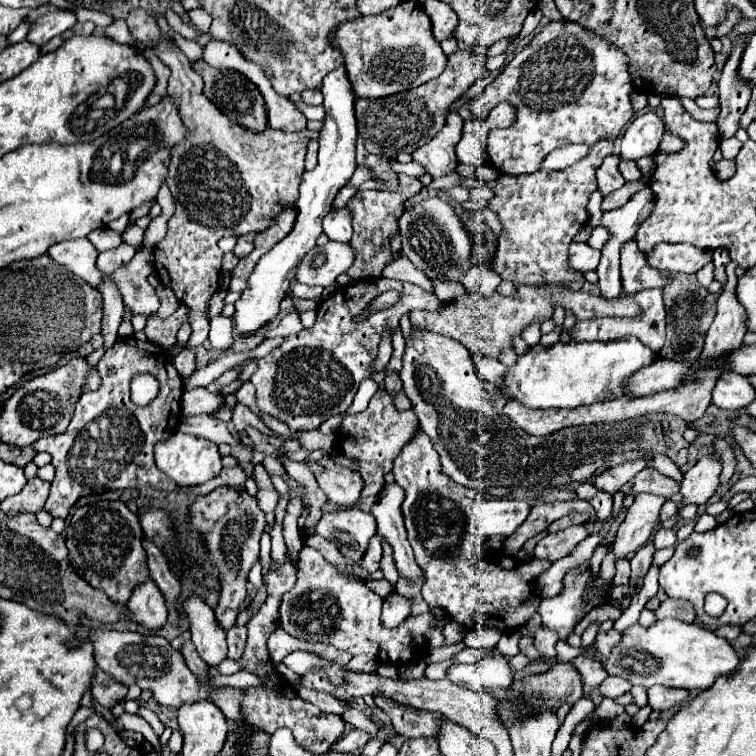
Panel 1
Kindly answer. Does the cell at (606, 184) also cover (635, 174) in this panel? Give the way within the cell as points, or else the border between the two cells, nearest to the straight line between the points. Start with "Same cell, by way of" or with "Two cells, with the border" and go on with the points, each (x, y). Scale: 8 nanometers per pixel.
Two cells, with the border (621, 159), (619, 162), (619, 170), (623, 178), (625, 179), (625, 182)

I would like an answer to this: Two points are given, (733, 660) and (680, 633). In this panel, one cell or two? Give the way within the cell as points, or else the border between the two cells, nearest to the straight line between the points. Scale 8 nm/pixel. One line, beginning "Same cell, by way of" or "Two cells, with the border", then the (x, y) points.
Same cell, by way of (690, 634)

